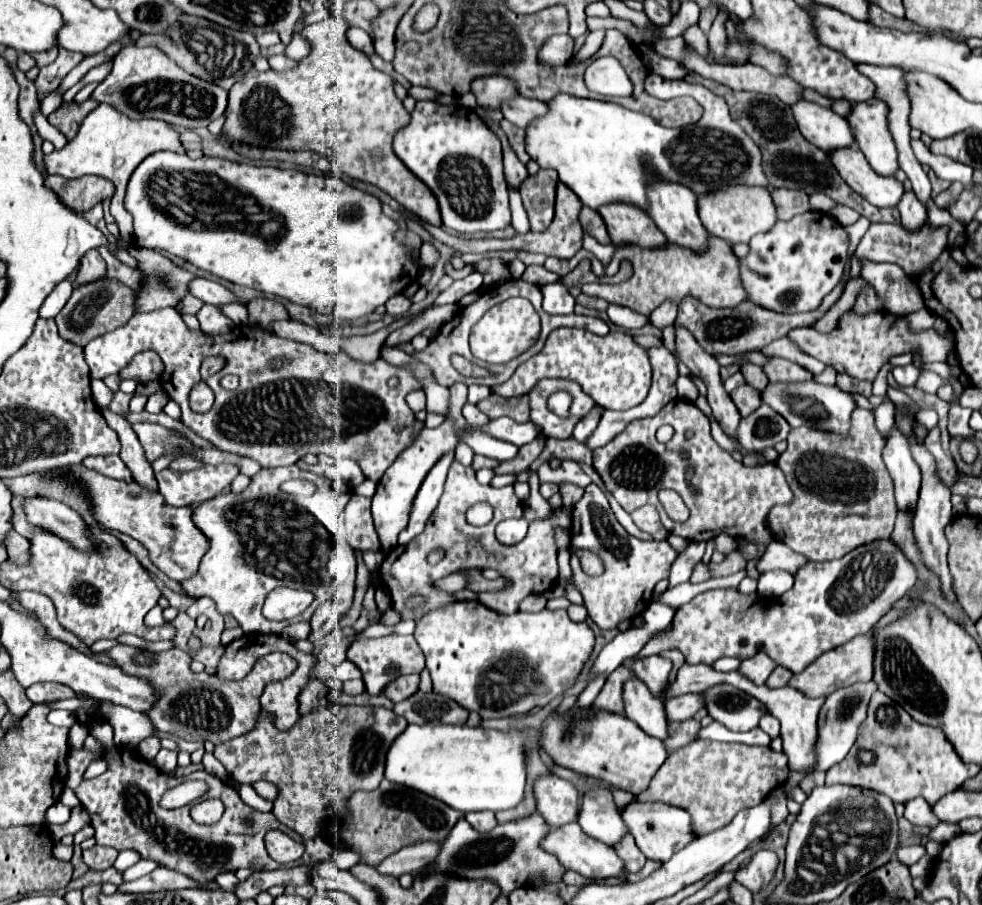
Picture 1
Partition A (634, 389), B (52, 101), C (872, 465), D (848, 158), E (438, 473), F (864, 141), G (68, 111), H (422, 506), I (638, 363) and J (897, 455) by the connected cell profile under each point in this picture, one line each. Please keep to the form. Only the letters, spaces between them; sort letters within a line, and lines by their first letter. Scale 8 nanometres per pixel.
A I
B
C
D
E H
F
G
J

